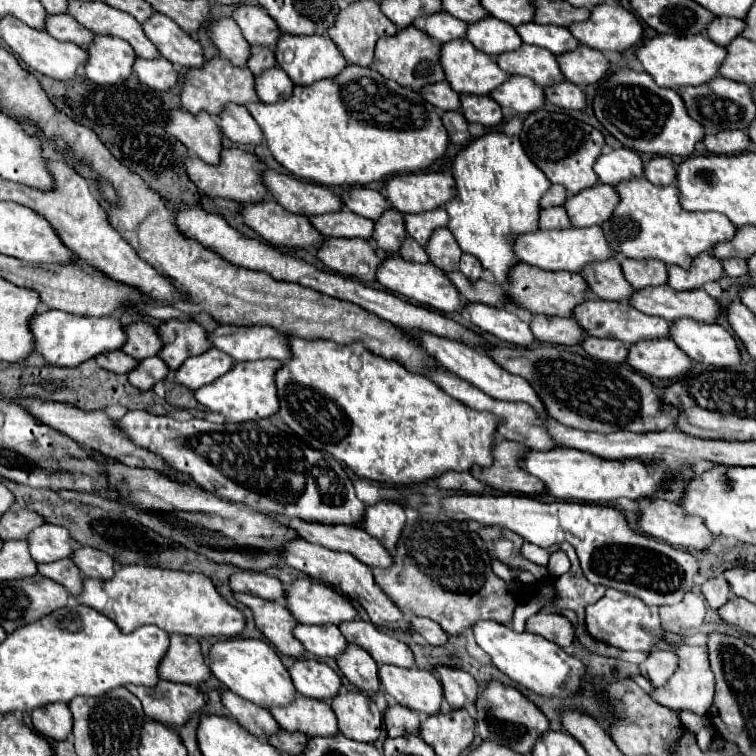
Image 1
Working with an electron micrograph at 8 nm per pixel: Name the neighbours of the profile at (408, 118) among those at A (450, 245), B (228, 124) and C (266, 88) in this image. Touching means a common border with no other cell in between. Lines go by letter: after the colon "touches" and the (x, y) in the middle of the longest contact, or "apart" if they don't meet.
A: apart
B: touches (256, 122)
C: touches (278, 101)

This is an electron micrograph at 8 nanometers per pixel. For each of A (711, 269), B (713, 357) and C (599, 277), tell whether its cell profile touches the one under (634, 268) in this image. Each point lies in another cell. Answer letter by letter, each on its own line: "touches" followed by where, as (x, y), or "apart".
A: touches (667, 275)
B: apart
C: touches (624, 275)

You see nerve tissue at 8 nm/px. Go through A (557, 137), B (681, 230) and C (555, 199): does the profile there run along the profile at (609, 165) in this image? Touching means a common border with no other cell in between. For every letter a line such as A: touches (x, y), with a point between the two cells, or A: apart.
A: touches (593, 166)
B: touches (629, 179)
C: apart

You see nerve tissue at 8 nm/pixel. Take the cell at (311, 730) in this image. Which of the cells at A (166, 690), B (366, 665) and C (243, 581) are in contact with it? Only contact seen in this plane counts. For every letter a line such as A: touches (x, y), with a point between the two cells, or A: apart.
A: apart
B: apart
C: apart

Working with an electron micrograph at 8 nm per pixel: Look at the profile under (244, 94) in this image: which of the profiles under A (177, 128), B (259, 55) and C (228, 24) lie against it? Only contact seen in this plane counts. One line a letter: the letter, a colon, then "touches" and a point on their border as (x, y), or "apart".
A: touches (200, 111)
B: touches (251, 70)
C: touches (233, 63)

